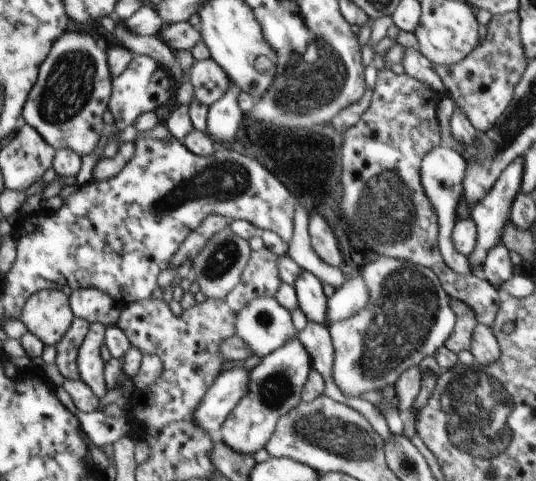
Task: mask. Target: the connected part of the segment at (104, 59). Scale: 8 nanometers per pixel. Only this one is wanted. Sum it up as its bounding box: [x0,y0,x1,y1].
[23,28,112,156]

